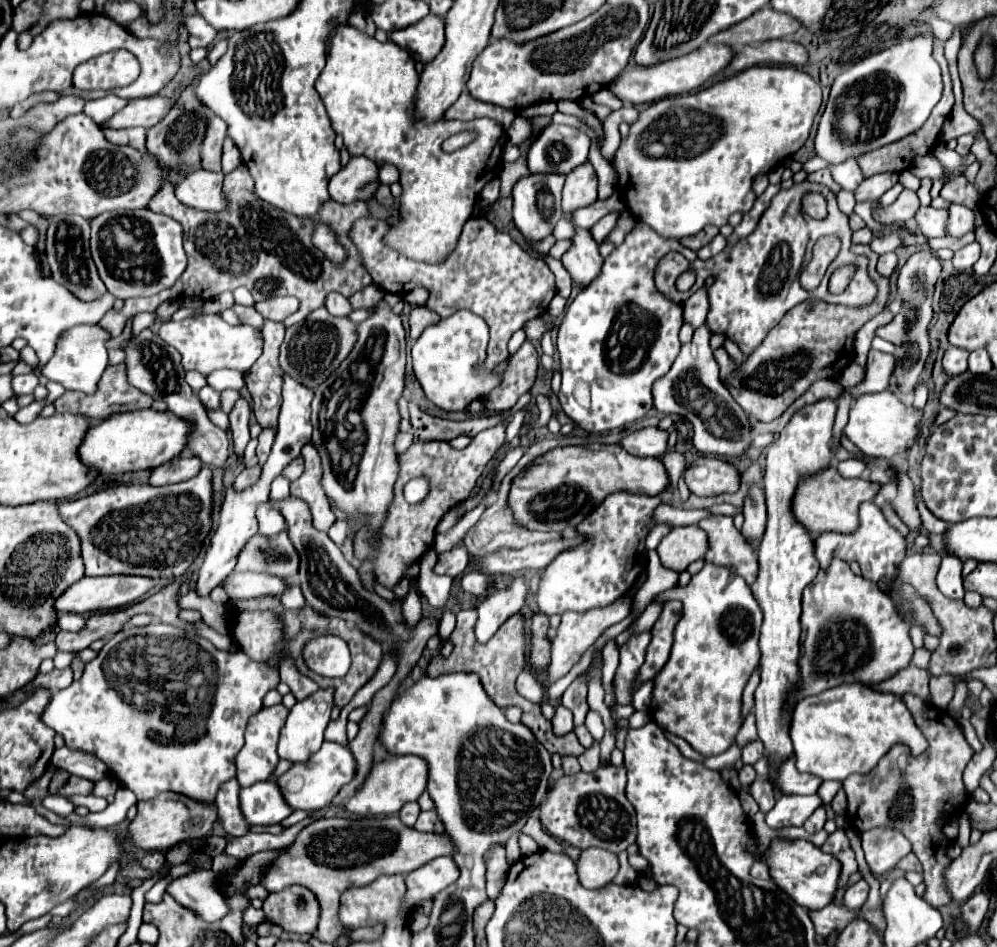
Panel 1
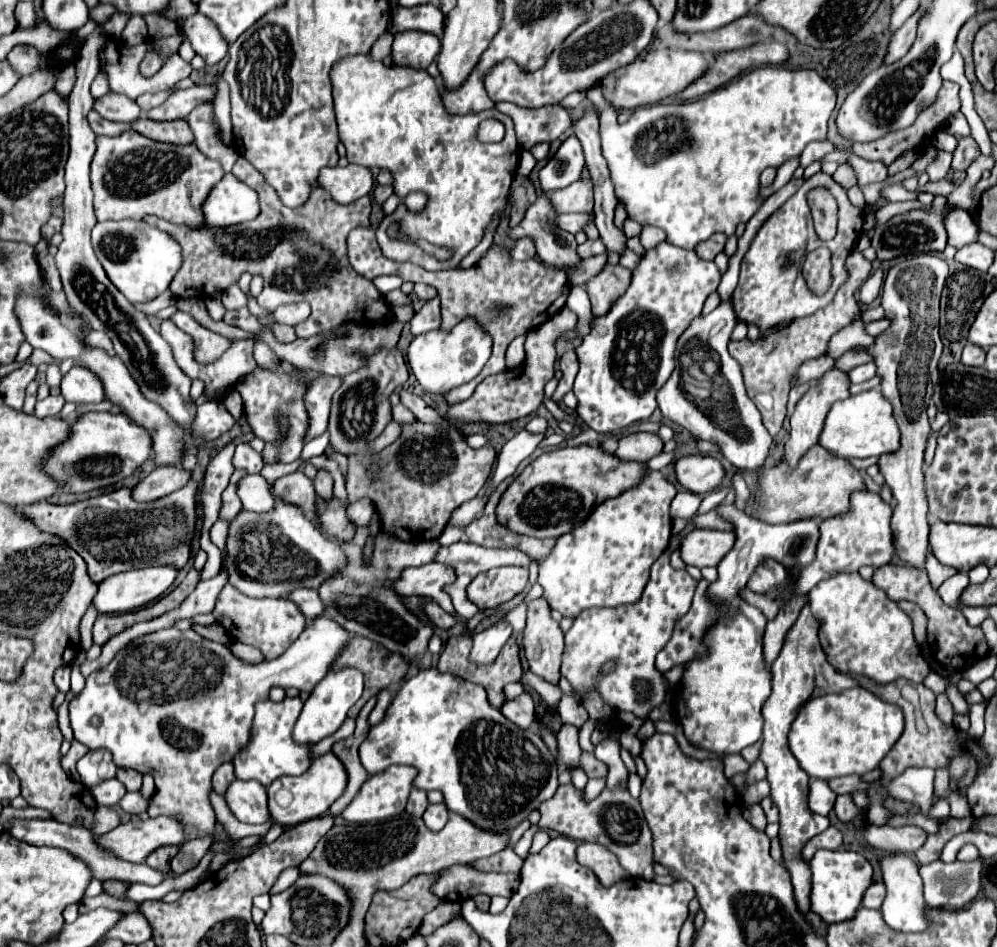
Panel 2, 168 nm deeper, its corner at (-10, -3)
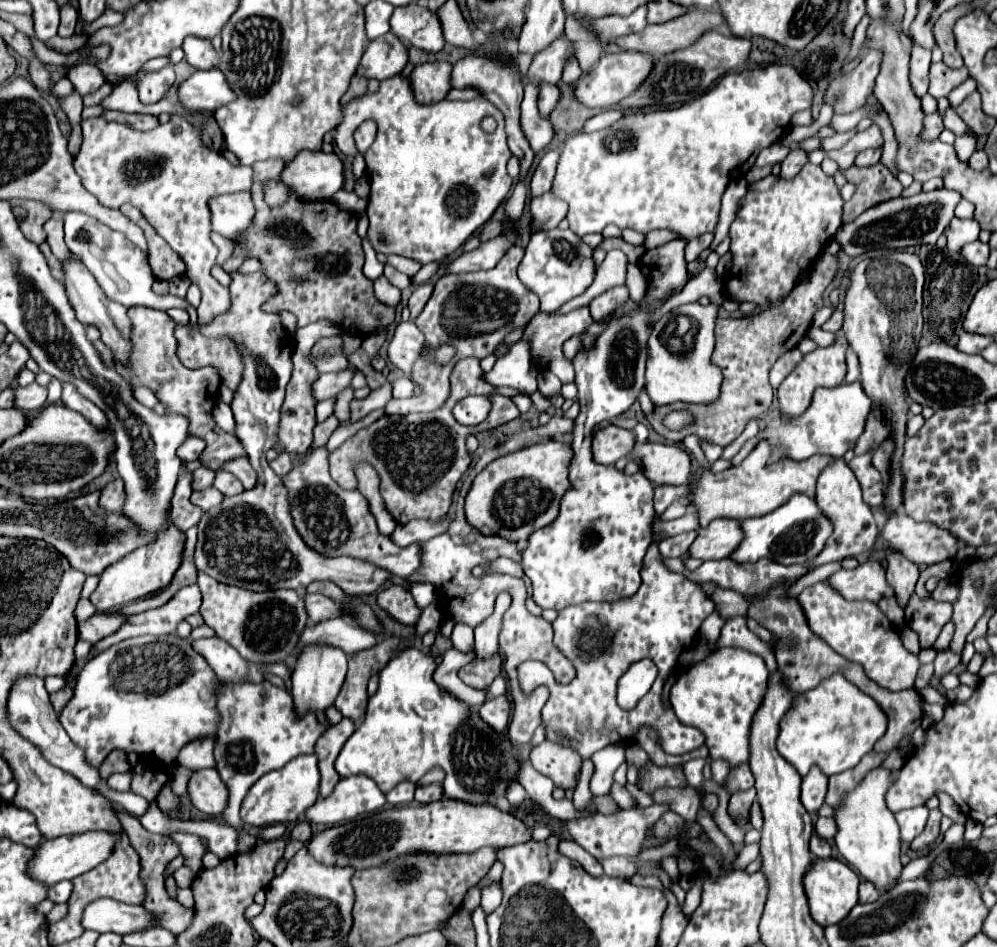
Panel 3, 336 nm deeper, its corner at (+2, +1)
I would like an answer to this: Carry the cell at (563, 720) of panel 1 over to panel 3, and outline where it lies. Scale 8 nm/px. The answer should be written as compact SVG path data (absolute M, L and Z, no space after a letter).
M542 741L538 747L534 747L530 751L530 763L538 773L550 777L554 787L562 787L564 791L576 787L576 775L582 767L582 759L576 755L576 751L560 747L552 741Z

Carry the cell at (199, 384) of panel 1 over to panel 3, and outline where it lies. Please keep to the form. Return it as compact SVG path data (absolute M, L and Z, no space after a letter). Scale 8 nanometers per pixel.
M139 387L133 390L135 399L146 407L154 407L159 403L156 395L147 387Z

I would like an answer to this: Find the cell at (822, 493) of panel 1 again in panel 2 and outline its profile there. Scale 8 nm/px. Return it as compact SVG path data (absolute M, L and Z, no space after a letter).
M810 447L796 471L788 471L784 461L774 469L760 471L758 487L748 503L750 515L766 523L794 523L802 519L830 519L850 511L850 495L866 489L862 475L846 461L824 447Z

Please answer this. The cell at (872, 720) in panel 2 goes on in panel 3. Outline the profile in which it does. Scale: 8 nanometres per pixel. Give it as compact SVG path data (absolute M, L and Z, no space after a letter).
M834 673L832 677L822 679L818 687L796 695L780 723L776 749L800 775L806 775L810 765L818 765L826 775L836 775L856 767L858 761L872 751L884 731L886 719L878 703L842 673Z

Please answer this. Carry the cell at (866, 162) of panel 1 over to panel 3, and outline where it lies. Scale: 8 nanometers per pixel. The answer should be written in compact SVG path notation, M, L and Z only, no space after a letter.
M934 63L930 67L930 89L928 93L934 97L946 97L954 87L964 83L968 79L968 71L962 69L950 69L944 63Z

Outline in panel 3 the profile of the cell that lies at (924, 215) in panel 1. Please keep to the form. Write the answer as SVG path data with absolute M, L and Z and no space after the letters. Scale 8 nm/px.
M954 217L946 229L948 249L954 253L960 253L966 243L972 243L978 239L978 233L980 233L980 225L976 223L976 219L956 219Z

